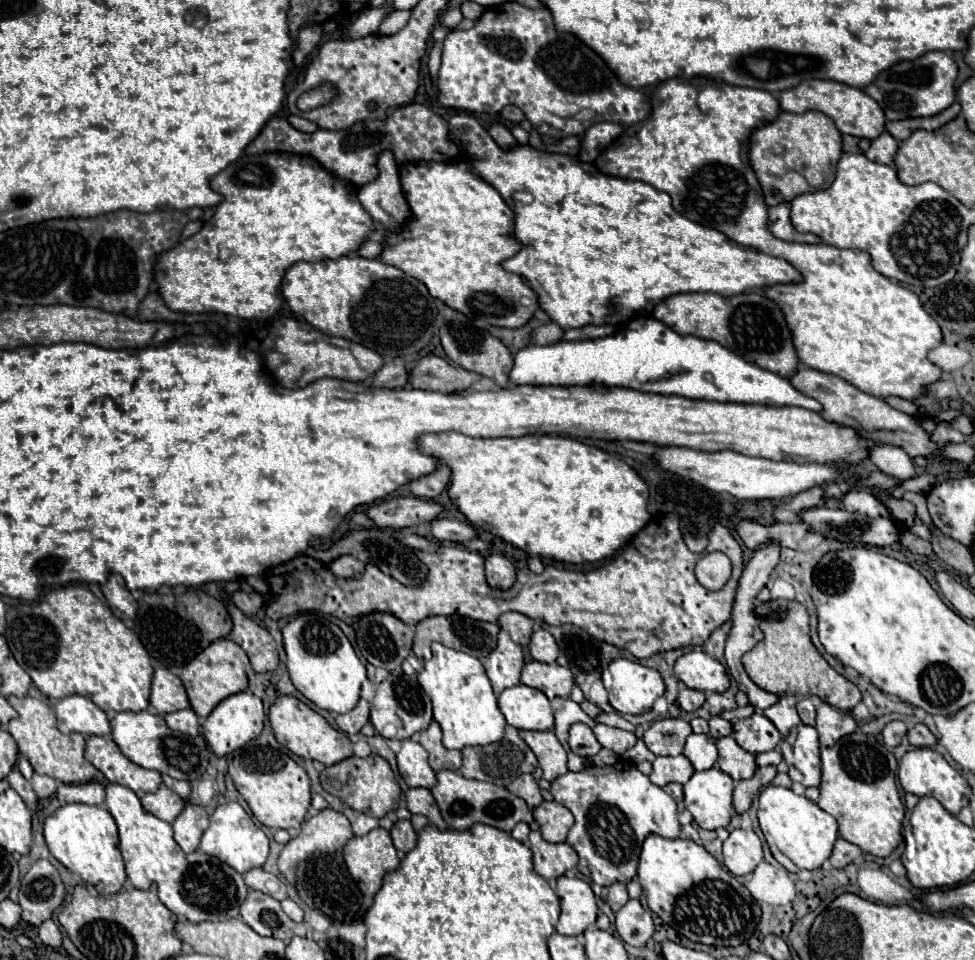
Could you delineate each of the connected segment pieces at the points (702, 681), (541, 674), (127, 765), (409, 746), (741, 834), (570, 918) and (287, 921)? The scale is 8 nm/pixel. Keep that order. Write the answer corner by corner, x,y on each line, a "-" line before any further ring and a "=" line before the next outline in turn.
692,651
682,655
674,665
674,673
686,687
698,691
724,693
730,687
730,677
724,665
720,665
704,651
=
528,661
522,669
522,683
534,689
540,689
548,699
568,699
570,691
574,687
572,673
566,667
560,667
556,663
540,663
540,661
=
92,735
86,741
84,757
98,771
102,771
110,783
130,787
132,791
154,793
162,783
162,777
158,771
144,769
144,767
132,763
126,755
122,755
110,735
102,735
102,737
=
404,739
400,753
396,753
396,759
398,759
398,773
408,787
430,789
436,783
434,771
428,765
428,751
420,743
=
734,829
724,841
724,865
734,875
752,873
762,859
762,841
754,831
=
560,877
556,889
562,905
556,931
560,935
580,935
596,921
596,899
592,887
578,877
=
250,891
240,907
240,917
258,935
282,939
288,943
294,937
296,923
282,911
280,903
260,891

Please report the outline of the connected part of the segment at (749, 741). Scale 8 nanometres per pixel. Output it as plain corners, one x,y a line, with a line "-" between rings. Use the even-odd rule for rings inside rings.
754,713
746,719
736,721
732,737
738,741
742,749
748,749
748,753
752,755
776,749
776,745
782,739
774,723
766,719
762,713

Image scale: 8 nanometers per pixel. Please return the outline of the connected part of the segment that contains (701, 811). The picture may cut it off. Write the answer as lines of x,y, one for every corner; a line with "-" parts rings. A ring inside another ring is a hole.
720,769
696,771
684,785
686,809
702,829
726,827
732,817
734,781

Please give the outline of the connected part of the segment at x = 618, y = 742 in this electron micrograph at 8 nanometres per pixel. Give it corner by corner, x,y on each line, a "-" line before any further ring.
598,723
594,727
594,735
604,749
614,751
616,755
624,755
636,743
634,733
628,733
628,731
616,729
616,727
608,727
608,725
602,725
602,723

